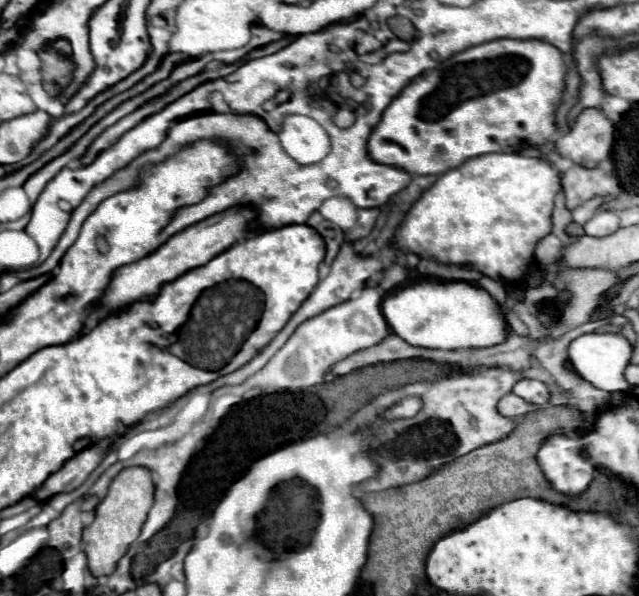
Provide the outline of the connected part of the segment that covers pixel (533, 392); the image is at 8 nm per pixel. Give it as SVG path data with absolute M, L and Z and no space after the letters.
M521 379L519 383L515 383L513 393L533 405L547 405L549 403L549 387L541 381L535 381L535 379Z

